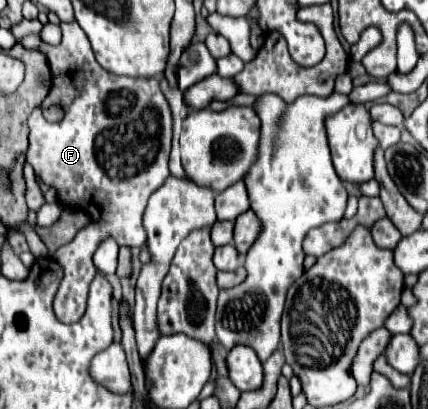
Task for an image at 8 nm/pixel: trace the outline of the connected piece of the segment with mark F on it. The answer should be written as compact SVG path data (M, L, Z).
M61 22L63 40L57 46L43 44L37 34L31 34L21 40L25 48L41 50L47 56L53 82L43 106L61 104L65 108L65 116L61 122L47 122L41 116L41 106L37 106L27 124L29 124L29 148L25 152L25 160L33 166L35 176L39 182L57 190L57 198L63 208L83 210L89 216L89 224L83 226L73 242L61 246L51 258L61 264L63 280L55 296L55 316L63 324L77 322L87 306L89 284L95 277L97 269L93 264L93 254L105 238L113 238L123 246L145 246L145 230L143 230L143 212L147 206L149 196L157 190L165 178L169 176L169 152L171 152L171 136L173 136L173 116L171 108L159 88L157 78L131 78L131 76L117 76L101 68L93 56L89 38L77 26L77 22L65 24Z

